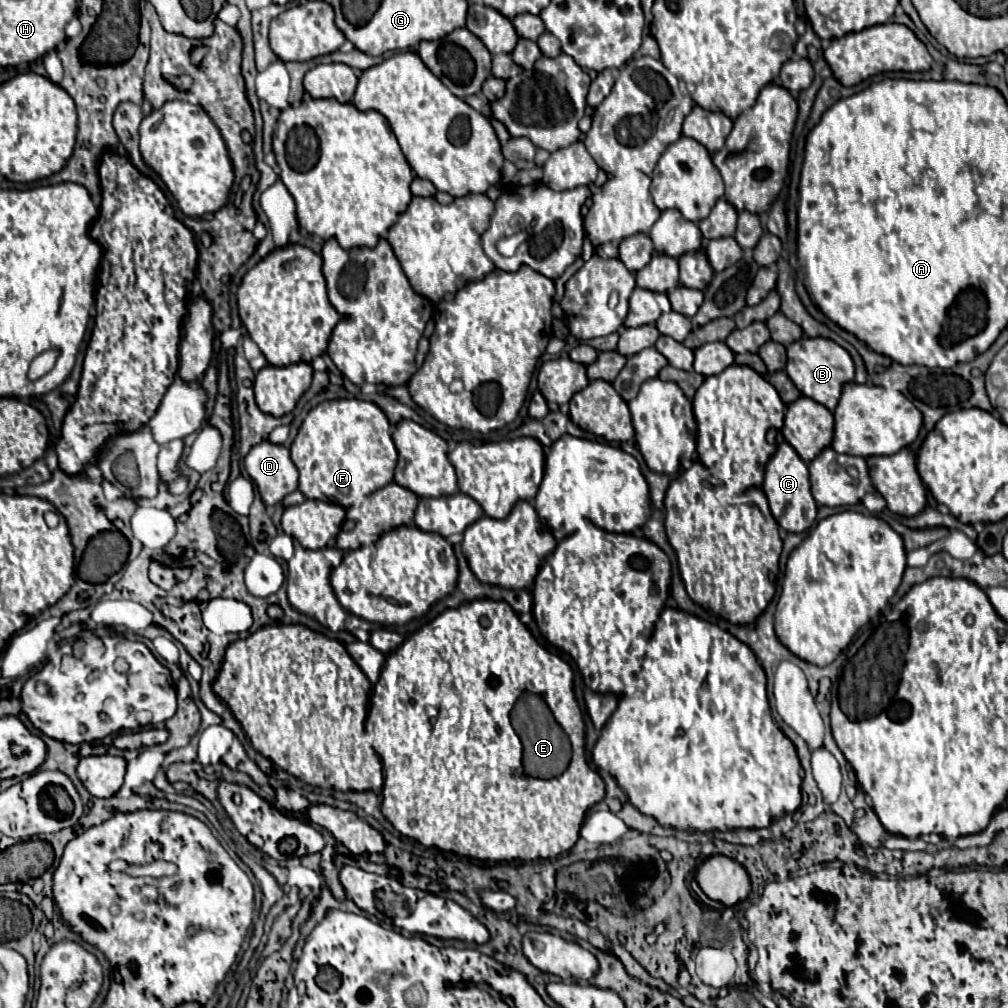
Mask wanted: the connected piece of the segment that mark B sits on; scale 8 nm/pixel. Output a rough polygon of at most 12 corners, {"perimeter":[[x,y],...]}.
{"perimeter":[[829,338],[787,346],[785,372],[801,394],[835,410],[855,374]]}

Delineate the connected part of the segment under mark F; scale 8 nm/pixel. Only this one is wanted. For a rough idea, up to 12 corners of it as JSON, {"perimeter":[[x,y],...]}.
{"perimeter":[[325,400],[291,444],[305,498],[349,508],[393,482],[373,402]]}

